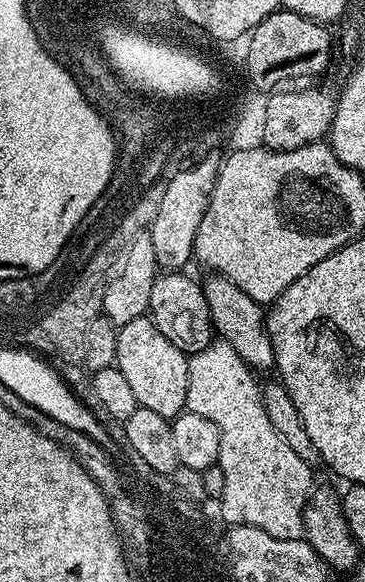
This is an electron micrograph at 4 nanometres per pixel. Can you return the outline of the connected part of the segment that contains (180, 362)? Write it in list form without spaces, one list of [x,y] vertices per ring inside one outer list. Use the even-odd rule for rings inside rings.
[[[141,317],[122,324],[116,333],[114,364],[126,377],[139,406],[162,413],[169,421],[186,408],[188,356],[178,345],[166,341],[151,317]]]

